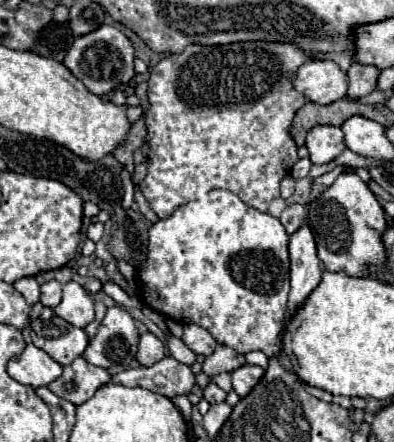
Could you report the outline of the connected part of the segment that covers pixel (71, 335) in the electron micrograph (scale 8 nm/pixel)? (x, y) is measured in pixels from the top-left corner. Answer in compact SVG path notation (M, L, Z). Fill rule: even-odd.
M54 315L50 321L32 321L32 343L38 349L46 351L56 363L70 365L76 357L84 353L88 337L84 329L78 329Z

